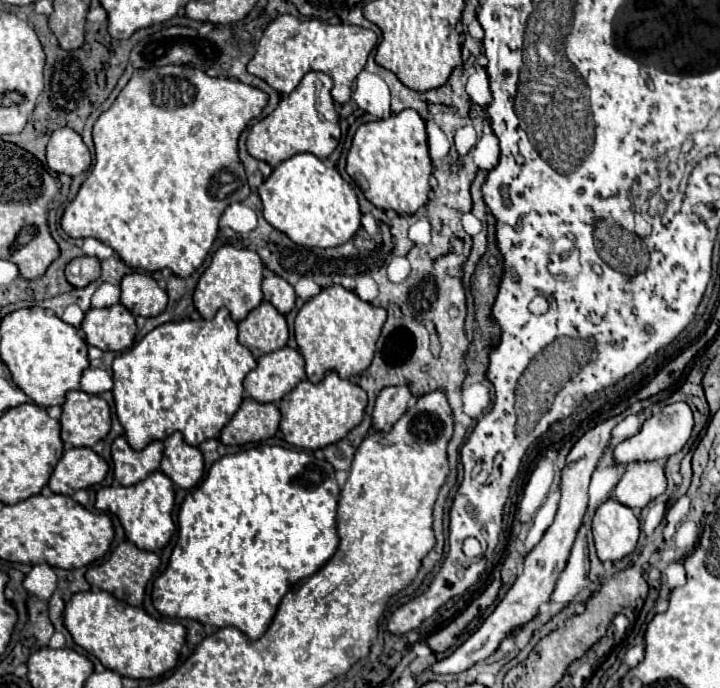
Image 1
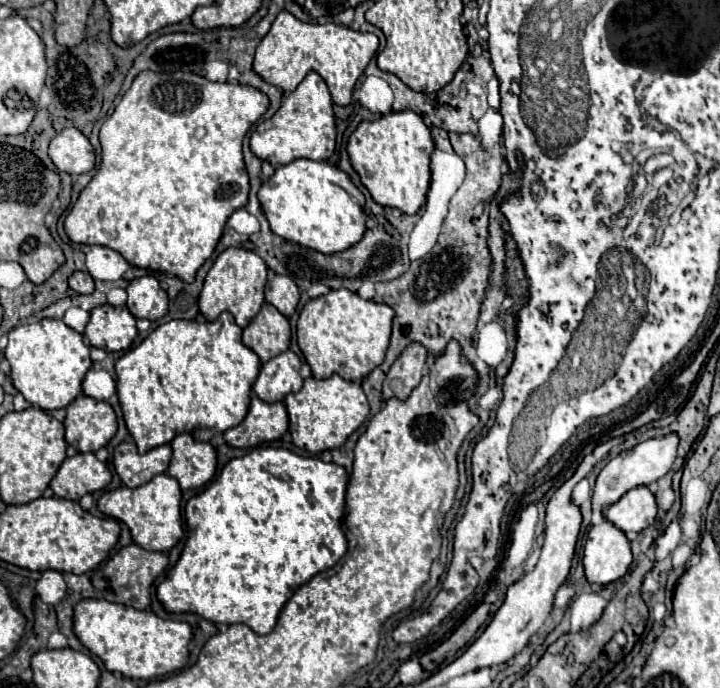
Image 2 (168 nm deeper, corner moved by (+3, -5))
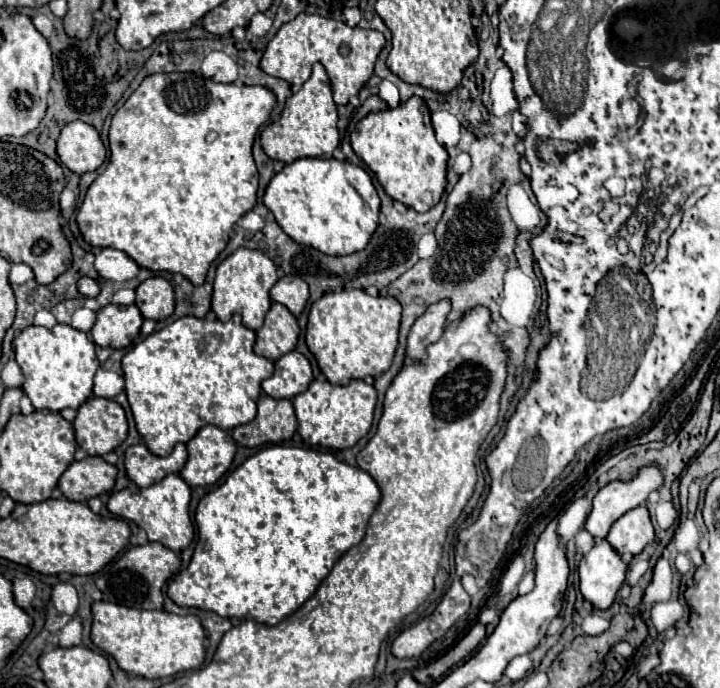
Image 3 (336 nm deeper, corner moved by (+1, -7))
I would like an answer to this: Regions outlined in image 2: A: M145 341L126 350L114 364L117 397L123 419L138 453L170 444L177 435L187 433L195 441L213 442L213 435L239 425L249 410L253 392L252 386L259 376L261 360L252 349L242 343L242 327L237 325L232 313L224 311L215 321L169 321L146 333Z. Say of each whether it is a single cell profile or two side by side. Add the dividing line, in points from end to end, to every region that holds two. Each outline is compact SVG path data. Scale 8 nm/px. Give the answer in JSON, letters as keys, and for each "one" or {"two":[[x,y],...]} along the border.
{"A":"one"}

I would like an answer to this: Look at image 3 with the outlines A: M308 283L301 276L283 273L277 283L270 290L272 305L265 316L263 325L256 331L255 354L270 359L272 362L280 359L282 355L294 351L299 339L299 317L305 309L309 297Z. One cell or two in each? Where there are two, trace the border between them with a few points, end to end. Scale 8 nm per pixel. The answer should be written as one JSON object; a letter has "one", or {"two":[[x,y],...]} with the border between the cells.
{"A":{"two":[[272,302],[280,302],[296,318]]}}

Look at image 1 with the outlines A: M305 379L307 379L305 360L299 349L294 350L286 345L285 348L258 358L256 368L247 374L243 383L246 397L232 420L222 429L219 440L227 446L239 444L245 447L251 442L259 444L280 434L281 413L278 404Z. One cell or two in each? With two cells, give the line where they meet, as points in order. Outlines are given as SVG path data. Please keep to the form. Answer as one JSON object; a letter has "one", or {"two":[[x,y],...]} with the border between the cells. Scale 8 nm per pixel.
{"A":{"two":[[246,396],[248,395],[261,402],[275,402],[277,404]]}}

